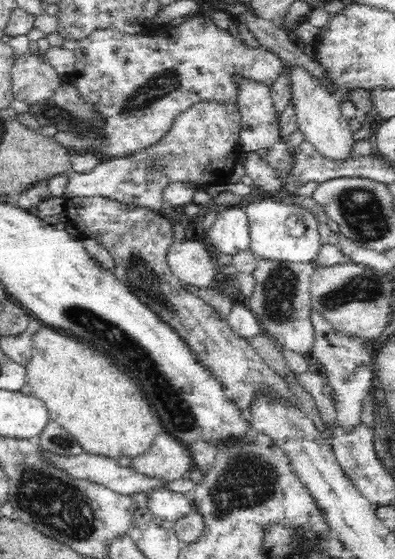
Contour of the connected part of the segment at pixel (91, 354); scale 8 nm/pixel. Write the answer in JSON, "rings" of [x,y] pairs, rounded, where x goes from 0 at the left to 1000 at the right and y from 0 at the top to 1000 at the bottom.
{"rings":[[[109,580],[81,599],[81,615],[76,644],[63,651],[66,687],[78,692],[78,705],[114,719],[129,750],[187,780],[218,810],[266,814],[294,825],[306,818],[344,818],[367,812],[390,784],[418,771],[397,733],[370,716],[372,707],[354,698],[344,676],[324,673],[319,658],[294,655],[268,630],[238,623],[228,610]]]}

